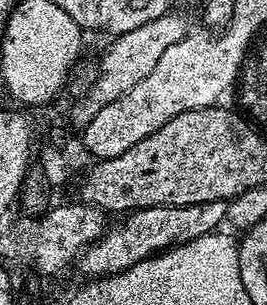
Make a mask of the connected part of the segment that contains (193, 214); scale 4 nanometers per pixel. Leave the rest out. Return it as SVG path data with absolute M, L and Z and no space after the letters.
M217 200L175 208L135 208L133 212L123 215L119 219L122 221L115 228L113 225L101 240L97 240L81 253L80 265L82 264L83 270L87 272L85 275L90 278L126 272L136 262L148 260L168 248L175 248L177 244L215 231L225 221L226 205L227 201Z

